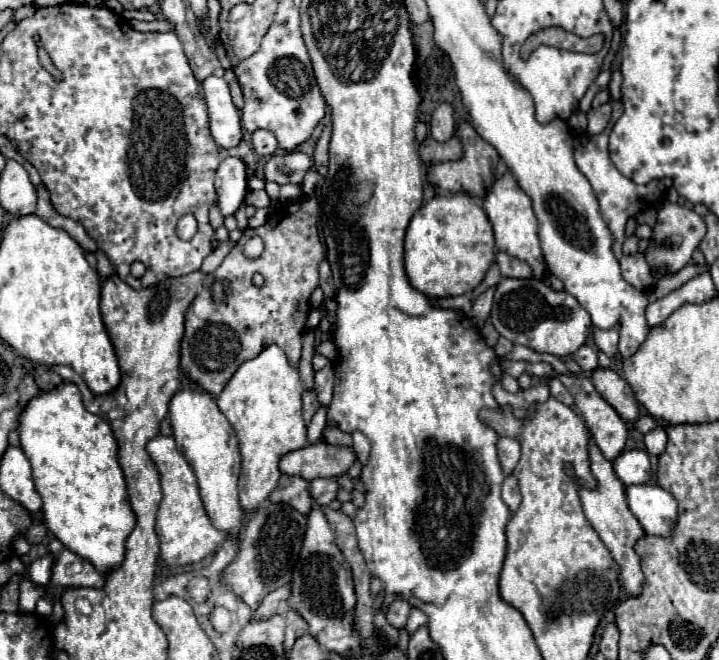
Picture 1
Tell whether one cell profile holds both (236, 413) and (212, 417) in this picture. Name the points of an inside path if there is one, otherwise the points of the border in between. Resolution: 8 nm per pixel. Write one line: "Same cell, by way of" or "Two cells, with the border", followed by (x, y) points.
Two cells, with the border (216, 398), (221, 413), (227, 417), (233, 426), (238, 440), (241, 456), (241, 470), (238, 480), (239, 494)

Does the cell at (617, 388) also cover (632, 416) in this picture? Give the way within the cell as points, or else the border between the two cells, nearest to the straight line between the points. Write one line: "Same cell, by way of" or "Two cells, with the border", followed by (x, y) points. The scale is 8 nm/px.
Same cell, by way of (618, 404)

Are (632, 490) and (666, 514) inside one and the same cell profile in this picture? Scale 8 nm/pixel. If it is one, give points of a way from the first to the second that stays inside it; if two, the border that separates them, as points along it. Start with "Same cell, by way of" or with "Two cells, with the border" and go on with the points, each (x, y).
Same cell, by way of (657, 500)

